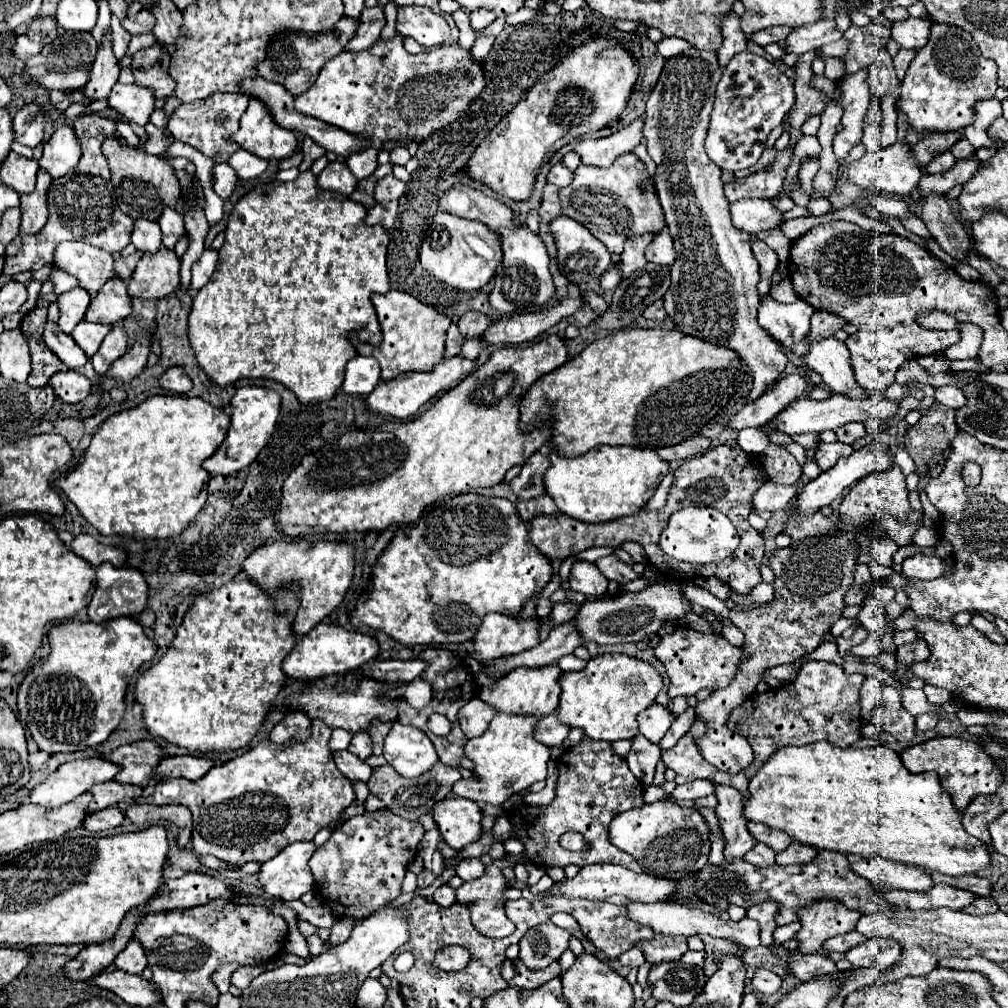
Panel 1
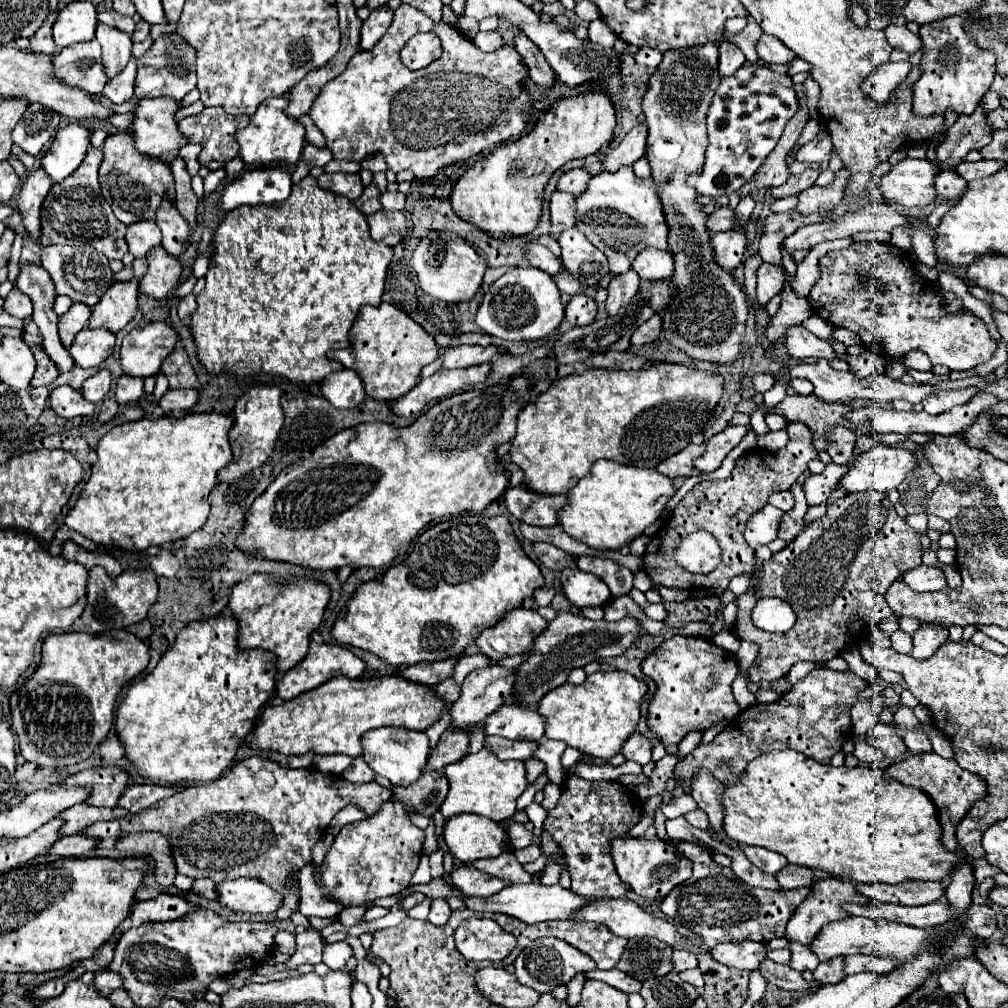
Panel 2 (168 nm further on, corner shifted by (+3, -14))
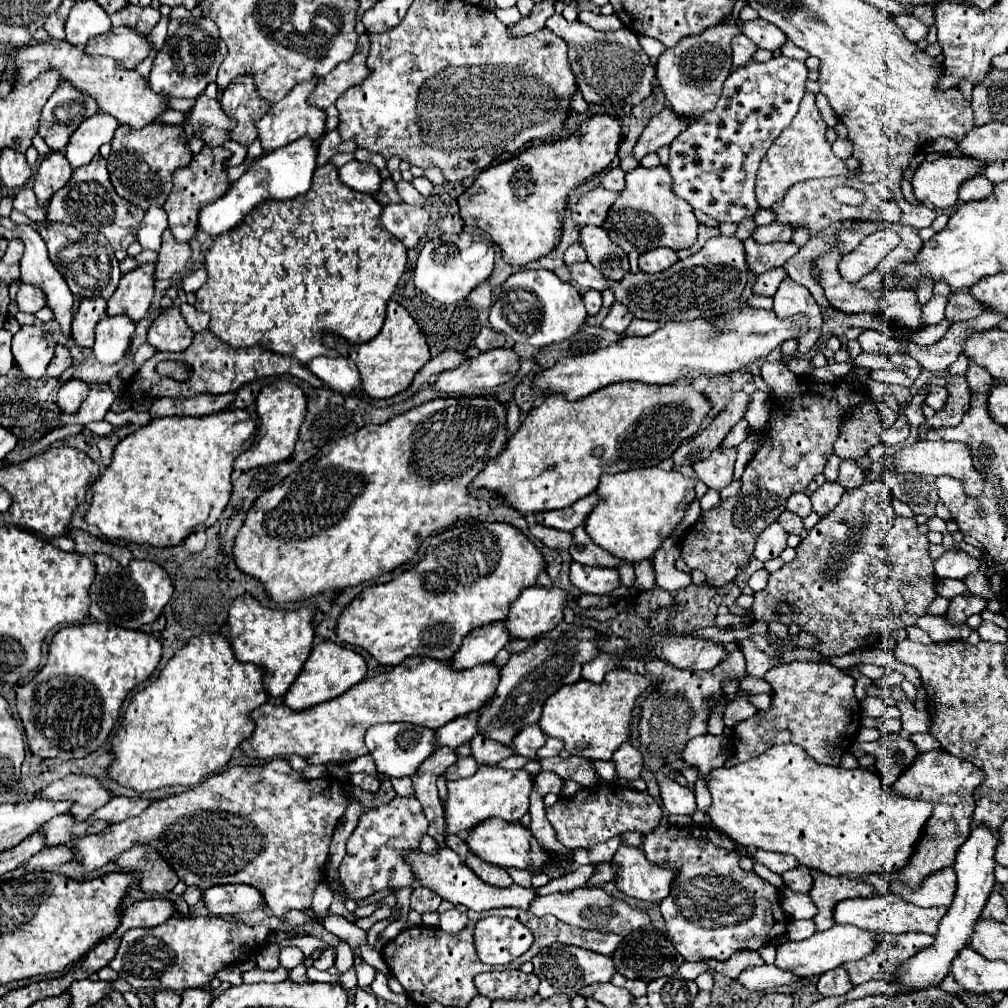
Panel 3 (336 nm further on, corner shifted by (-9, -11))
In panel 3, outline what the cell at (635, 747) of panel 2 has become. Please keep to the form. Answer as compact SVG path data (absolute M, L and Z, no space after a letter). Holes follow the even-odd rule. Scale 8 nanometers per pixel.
M629 742L621 744L621 748L611 758L617 764L619 778L625 780L639 780L643 772L643 754L639 748L631 746Z

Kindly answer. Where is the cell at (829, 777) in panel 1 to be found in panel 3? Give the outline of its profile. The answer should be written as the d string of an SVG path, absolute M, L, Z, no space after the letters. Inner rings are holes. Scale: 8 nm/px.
M795 744L773 746L765 754L743 764L717 768L713 770L707 786L713 796L707 816L735 842L791 854L811 870L821 870L829 876L849 876L851 880L905 868L911 860L911 852L915 852L915 842L921 838L929 814L933 812L933 804L925 800L921 802L897 796L893 790L885 790L881 778L873 770L845 770L841 766L817 764L801 746Z

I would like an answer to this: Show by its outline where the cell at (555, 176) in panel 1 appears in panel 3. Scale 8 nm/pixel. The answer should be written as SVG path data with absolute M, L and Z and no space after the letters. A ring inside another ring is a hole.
M613 168L613 170L607 170L605 172L605 178L601 180L601 186L605 190L613 190L613 192L619 192L623 188L623 176L625 172L621 168Z

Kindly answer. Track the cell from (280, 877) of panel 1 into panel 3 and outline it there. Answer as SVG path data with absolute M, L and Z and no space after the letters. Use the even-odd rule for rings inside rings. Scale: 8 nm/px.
M229 884L209 888L203 892L203 900L207 910L215 916L253 912L265 908L261 892L257 892L257 888L249 888L249 884Z

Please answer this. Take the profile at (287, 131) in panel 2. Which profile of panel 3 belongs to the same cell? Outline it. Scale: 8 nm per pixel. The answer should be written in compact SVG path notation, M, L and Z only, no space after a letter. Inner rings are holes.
M313 78L311 82L297 84L283 100L273 104L269 108L269 112L255 124L257 130L259 130L261 146L263 146L265 152L277 150L277 148L281 148L285 144L291 144L293 140L305 138L305 136L309 136L311 140L319 140L321 138L321 134L325 132L325 112L321 108L315 108L315 106L307 104L307 96L315 88L315 84L317 84L317 78Z

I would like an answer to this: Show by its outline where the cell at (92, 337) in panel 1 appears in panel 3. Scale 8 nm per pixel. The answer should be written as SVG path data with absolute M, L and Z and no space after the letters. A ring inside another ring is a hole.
M107 316L95 328L93 354L101 364L119 362L133 338L135 324L127 316Z

